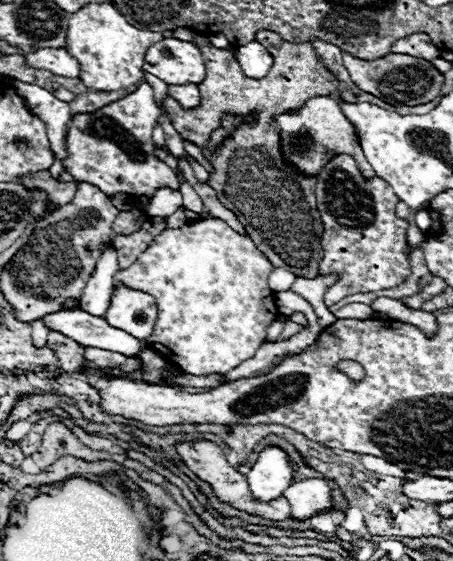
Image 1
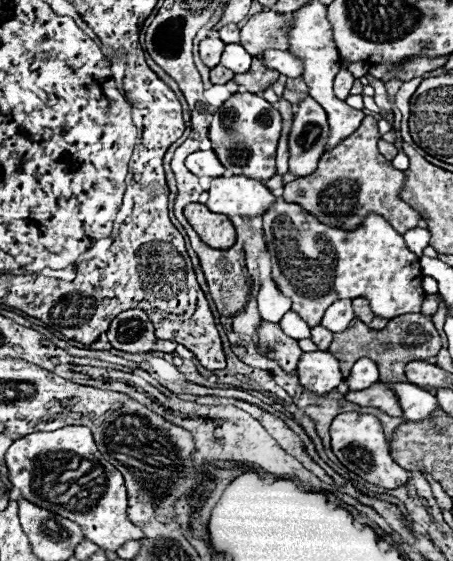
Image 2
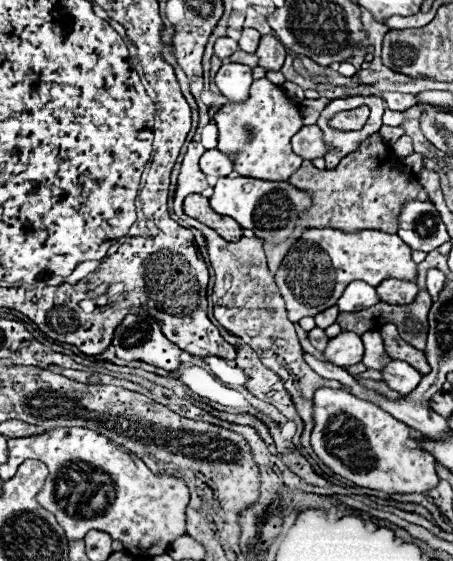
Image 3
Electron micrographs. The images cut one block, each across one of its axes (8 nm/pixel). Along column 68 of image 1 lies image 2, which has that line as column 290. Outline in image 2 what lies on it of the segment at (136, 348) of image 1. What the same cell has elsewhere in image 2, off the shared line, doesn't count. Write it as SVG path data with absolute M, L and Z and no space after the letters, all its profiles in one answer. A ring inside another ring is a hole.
M292 310L282 316L280 326L282 326L284 334L294 338L294 340L310 338L310 326L306 326L306 322L302 322L302 318L298 318L298 314L294 314Z

